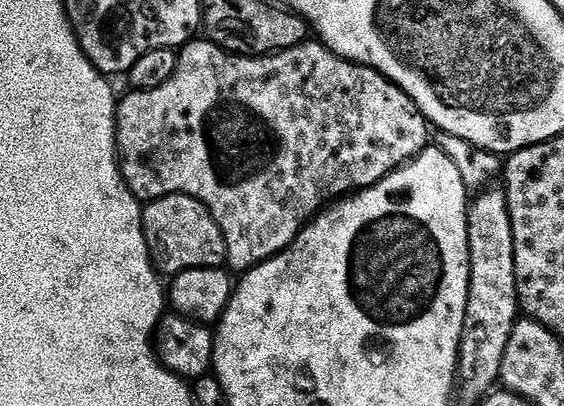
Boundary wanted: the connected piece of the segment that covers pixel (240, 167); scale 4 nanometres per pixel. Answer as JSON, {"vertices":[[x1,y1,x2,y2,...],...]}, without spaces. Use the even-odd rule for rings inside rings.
{"vertices":[[206,39,188,41,178,50,177,71,173,71,169,83,161,83,161,87,152,89,128,92,128,97,118,102,116,143,119,167,126,185,143,203,156,201,159,197,168,197,174,193,184,193,207,206,227,240,226,264,232,270,256,269,262,261,267,261,284,249,288,249,303,230,303,226,320,211,338,202,344,195,354,195,364,189,370,189,372,185,378,185,389,174,400,169,402,165,414,161,424,149,428,148,429,122,416,107,415,102,409,99,409,95,402,93,390,79,381,75,376,69,359,65,355,61,346,61,344,57,338,57,333,50,322,43,311,44,304,43,296,49,286,49,283,53,265,57,237,57,233,53,226,53,224,49,217,48,214,43]]}

